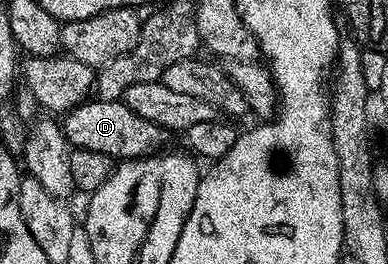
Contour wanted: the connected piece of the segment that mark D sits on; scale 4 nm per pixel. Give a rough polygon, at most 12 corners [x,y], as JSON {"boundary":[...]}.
{"boundary":[[121,100],[64,114],[65,139],[118,161],[166,147],[165,129]]}

